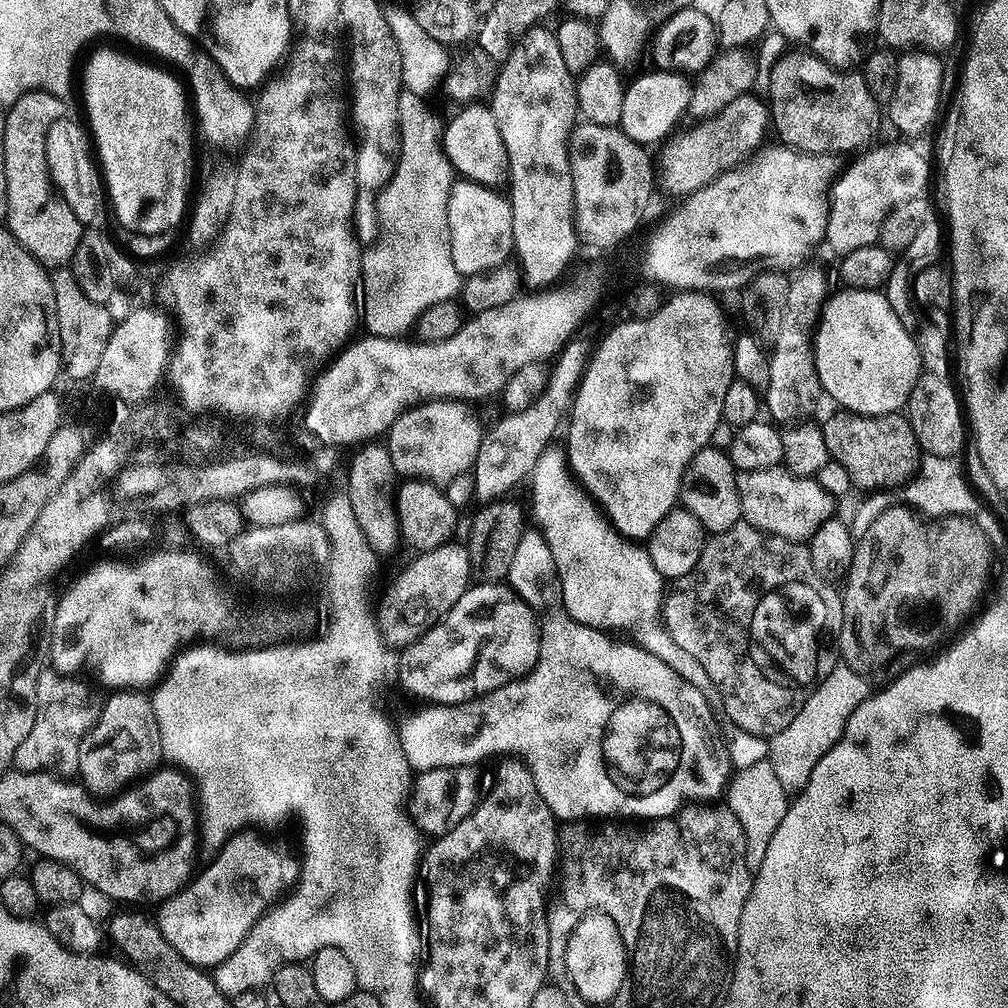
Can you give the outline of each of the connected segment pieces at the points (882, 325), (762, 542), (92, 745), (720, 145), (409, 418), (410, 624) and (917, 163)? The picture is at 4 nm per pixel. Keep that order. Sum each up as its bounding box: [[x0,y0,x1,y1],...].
[[814,288,922,416],[662,522,844,738],[78,690,162,798],[658,94,770,198],[386,400,485,486],[375,542,474,650],[824,143,928,257]]

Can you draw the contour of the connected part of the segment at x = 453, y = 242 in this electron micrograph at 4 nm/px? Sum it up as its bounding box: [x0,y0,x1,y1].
[448,178,514,277]

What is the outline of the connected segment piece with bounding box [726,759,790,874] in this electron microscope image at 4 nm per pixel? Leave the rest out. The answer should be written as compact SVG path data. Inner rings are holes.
M766 759L739 769L727 785L727 796L726 807L738 818L746 838L746 866L754 874L758 866L762 866L762 858L766 858L766 846L770 846L770 838L774 838L774 830L778 830L778 822L786 818L790 794L782 786L782 782L778 782L778 774L774 774L774 766Z

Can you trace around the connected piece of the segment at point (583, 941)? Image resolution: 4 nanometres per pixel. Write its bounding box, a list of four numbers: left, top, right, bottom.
[566,912,628,1006]

